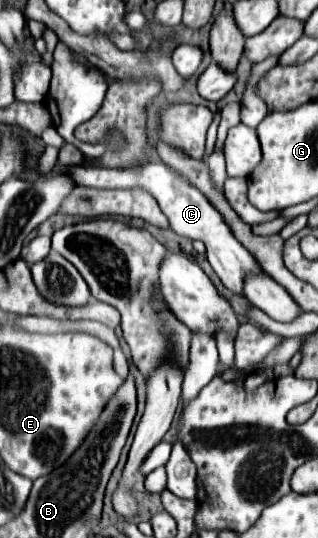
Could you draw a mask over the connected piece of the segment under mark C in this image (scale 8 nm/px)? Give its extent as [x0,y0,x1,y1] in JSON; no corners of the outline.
[72,163,262,297]

